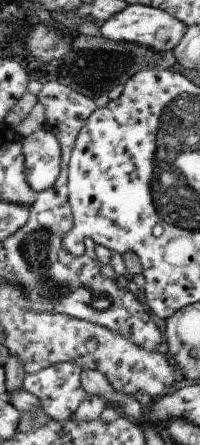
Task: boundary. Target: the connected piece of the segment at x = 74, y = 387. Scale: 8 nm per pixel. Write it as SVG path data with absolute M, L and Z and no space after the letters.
M61 362L46 370L26 374L23 388L39 399L44 412L55 420L69 420L87 400L81 366Z

